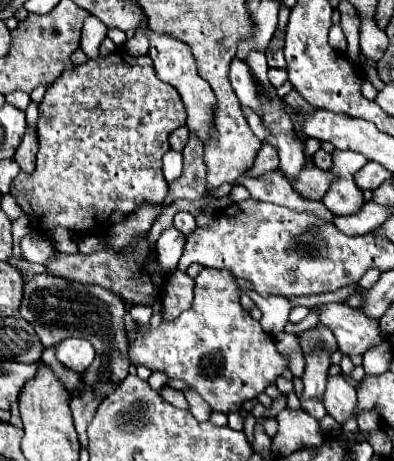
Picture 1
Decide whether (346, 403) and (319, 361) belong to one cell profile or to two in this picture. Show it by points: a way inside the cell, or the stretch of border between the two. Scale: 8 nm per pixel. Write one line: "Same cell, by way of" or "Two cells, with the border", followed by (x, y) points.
Two cells, with the border (327, 413), (326, 407), (323, 403), (323, 395), (327, 386), (327, 379), (329, 377)

